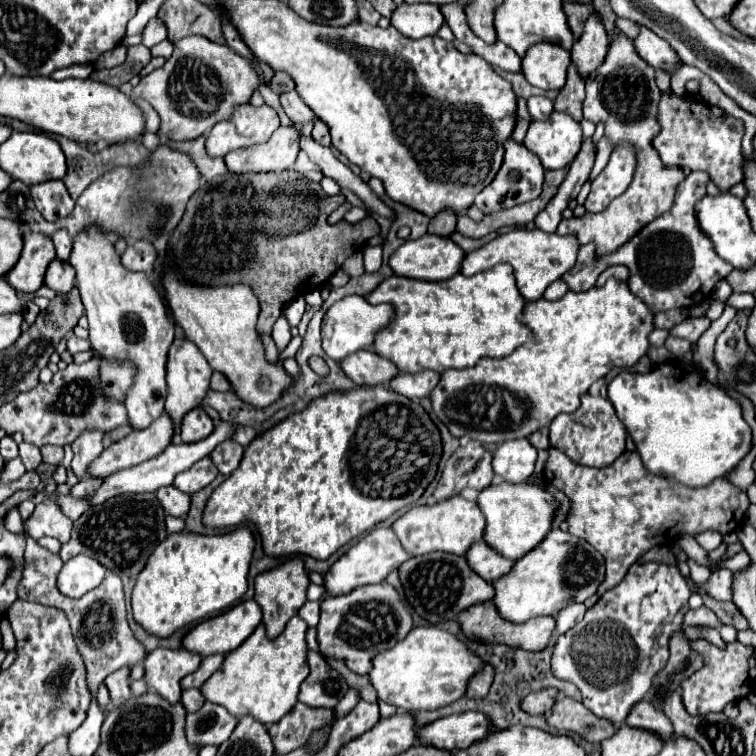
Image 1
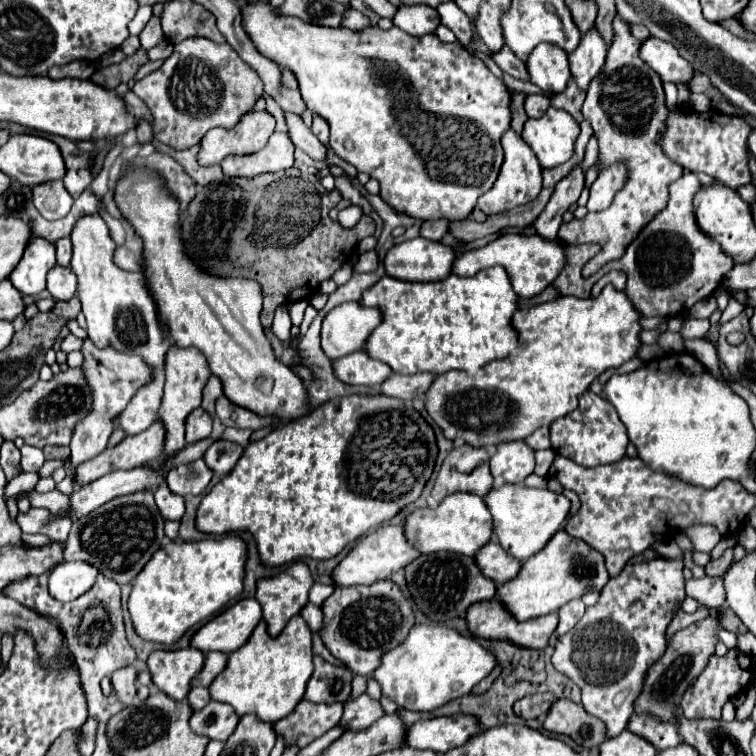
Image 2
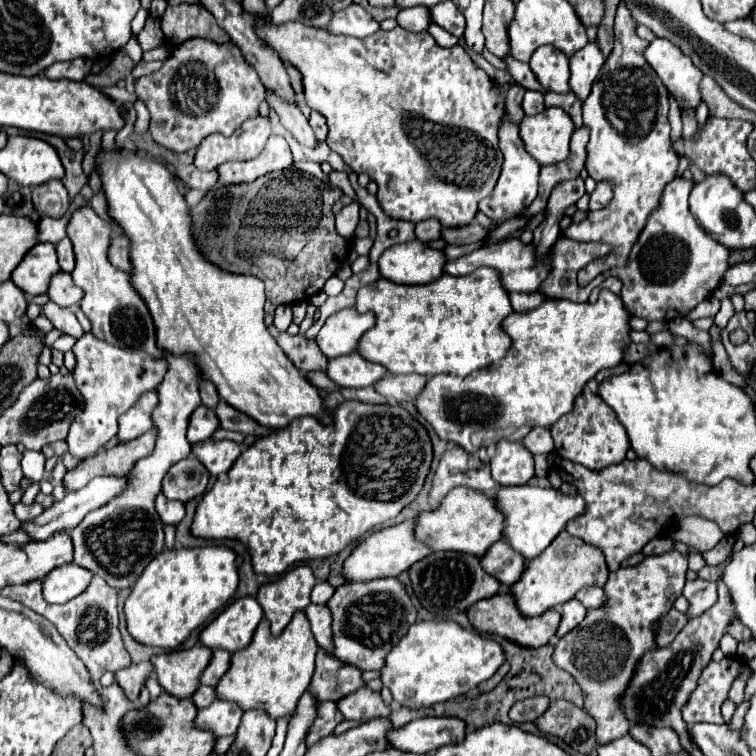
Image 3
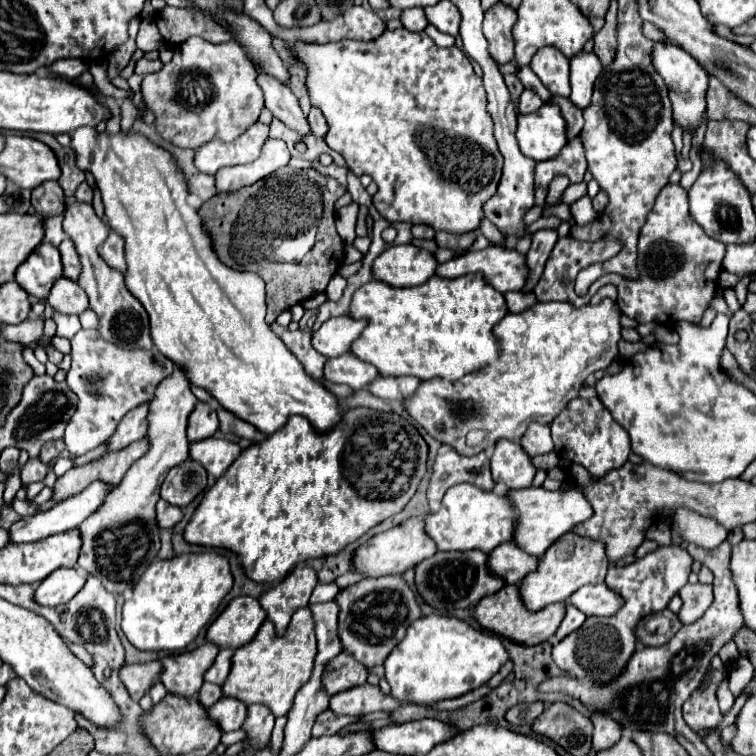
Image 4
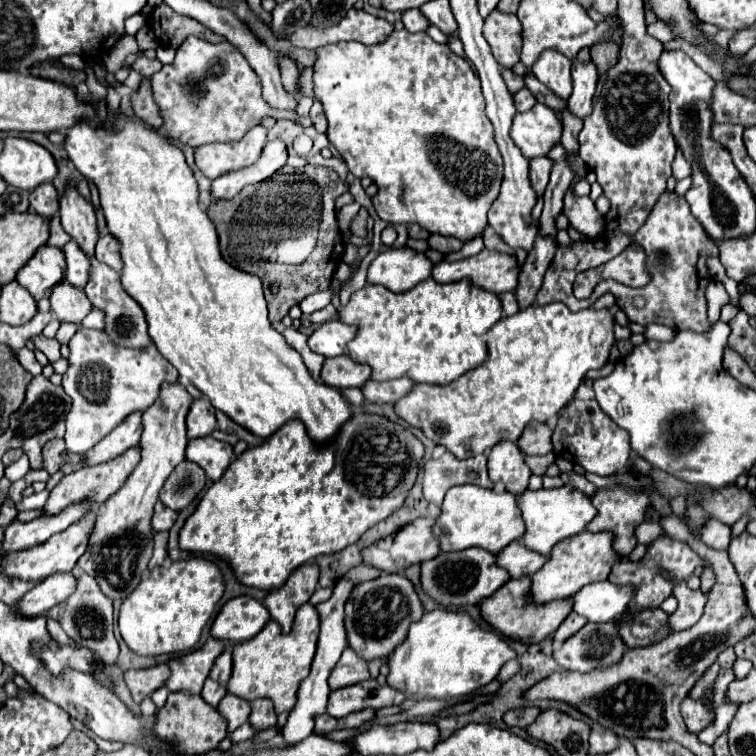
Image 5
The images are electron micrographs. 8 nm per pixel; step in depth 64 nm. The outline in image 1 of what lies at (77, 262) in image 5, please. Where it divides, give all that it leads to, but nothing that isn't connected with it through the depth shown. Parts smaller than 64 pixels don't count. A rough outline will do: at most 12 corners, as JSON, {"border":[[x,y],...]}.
{"border":[[58,232],[52,240],[58,258],[66,262],[72,252],[72,238]]}

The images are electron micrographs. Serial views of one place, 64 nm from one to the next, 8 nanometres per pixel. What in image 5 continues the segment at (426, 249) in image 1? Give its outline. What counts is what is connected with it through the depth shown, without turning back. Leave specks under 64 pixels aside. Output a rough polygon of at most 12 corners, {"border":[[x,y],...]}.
{"border":[[388,248],[368,268],[368,284],[404,292],[430,278],[432,262]]}

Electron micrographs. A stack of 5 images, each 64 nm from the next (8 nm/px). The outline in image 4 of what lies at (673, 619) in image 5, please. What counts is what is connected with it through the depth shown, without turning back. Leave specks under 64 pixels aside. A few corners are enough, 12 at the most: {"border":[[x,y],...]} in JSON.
{"border":[[712,586],[680,588],[678,620],[692,624],[712,604]]}

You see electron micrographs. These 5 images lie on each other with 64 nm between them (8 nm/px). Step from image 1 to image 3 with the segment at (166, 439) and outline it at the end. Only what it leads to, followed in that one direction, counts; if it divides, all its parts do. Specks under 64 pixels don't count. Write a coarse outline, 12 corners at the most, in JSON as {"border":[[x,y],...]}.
{"border":[[156,430],[102,450],[68,470],[62,486],[84,488],[96,476],[126,476],[152,452]]}

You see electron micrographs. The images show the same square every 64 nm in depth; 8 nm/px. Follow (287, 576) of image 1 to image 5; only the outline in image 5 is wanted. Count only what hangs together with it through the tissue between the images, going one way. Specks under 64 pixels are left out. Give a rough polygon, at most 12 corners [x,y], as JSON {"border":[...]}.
{"border":[[308,562],[284,588],[268,592],[264,606],[284,634],[296,610],[318,586],[318,564]]}

